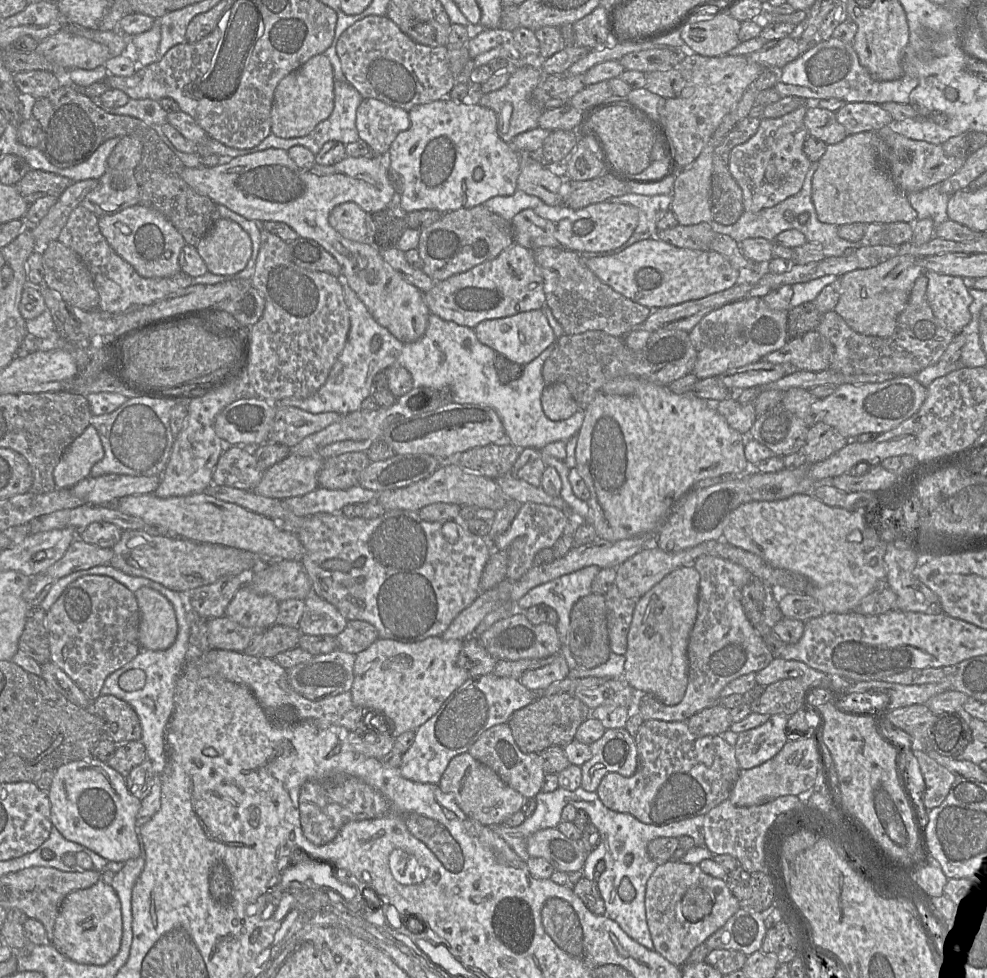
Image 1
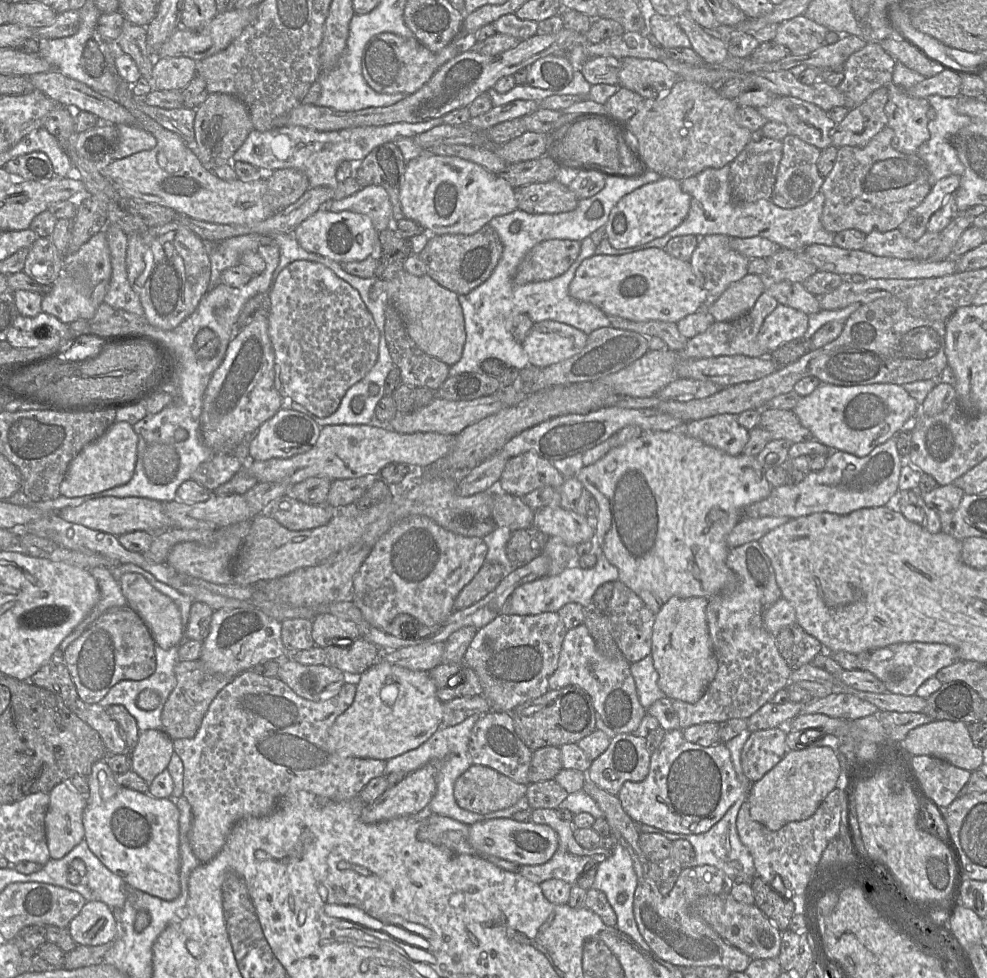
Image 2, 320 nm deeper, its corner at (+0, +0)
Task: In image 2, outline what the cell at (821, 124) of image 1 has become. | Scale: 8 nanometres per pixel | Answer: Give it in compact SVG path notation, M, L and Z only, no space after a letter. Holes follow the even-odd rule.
M776 96L767 105L757 108L768 121L784 124L789 134L821 151L832 145L831 130L836 123L820 107L795 97Z

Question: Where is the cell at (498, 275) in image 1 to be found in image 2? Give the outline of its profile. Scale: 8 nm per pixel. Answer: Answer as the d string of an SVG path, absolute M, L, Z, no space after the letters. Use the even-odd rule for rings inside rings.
M545 240L534 246L519 264L514 281L518 285L550 280L565 273L578 258L581 241Z

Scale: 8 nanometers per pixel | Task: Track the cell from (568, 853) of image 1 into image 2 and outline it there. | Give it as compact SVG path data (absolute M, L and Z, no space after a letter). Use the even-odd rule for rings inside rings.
M496 818L471 824L468 842L479 855L492 855L519 865L543 864L558 848L558 837L551 827L532 821L518 822L512 818Z

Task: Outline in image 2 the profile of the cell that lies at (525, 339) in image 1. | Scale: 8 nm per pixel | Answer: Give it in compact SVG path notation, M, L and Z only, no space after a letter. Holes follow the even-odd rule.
M544 320L534 323L521 345L530 364L542 369L580 352L587 338L587 334L571 325Z

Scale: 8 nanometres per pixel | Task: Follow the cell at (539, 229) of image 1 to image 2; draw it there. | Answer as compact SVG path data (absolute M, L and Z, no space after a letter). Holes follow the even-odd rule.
M647 248L625 255L593 255L585 259L576 270L569 293L577 300L597 306L606 315L620 316L637 322L661 320L677 323L700 310L707 298L690 262L675 258L662 248Z

